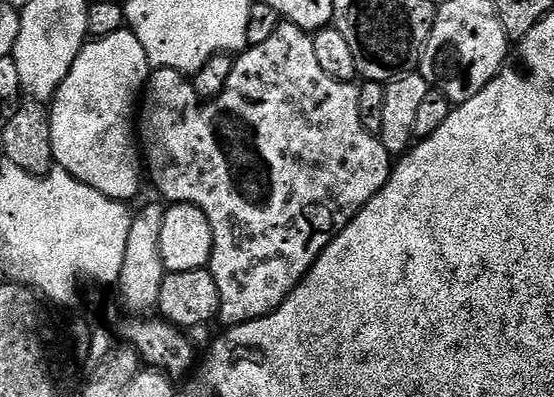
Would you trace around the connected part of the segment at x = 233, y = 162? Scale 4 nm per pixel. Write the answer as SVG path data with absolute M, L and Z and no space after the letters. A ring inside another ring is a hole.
M286 22L280 23L277 30L273 30L273 38L260 44L252 44L235 60L233 66L233 74L229 74L229 82L225 82L225 90L221 90L221 94L217 94L213 99L201 103L199 95L195 93L194 83L184 73L177 70L169 70L168 68L156 68L147 78L147 83L141 93L141 103L137 108L137 140L141 145L141 156L145 161L145 172L155 183L155 188L164 196L164 201L171 204L192 204L197 206L205 214L205 218L209 218L209 226L213 226L213 254L211 255L211 263L209 271L213 274L213 278L217 282L217 290L219 291L219 315L218 323L223 323L227 328L235 328L238 324L245 322L253 322L265 318L269 314L273 314L278 310L289 298L289 294L293 294L293 290L299 283L306 278L312 266L317 262L317 258L327 249L329 242L333 242L333 238L337 238L337 234L341 234L341 230L345 230L345 226L349 226L349 222L359 213L362 208L370 201L378 192L382 190L387 183L391 181L391 170L393 167L393 157L389 150L385 150L385 146L379 141L378 135L369 130L365 130L365 122L361 122L361 102L359 101L359 88L354 83L338 80L337 78L329 78L329 74L325 74L325 70L321 70L321 65L317 62L317 54L313 51L313 42L311 36L304 32L302 28L298 28L295 24Z

